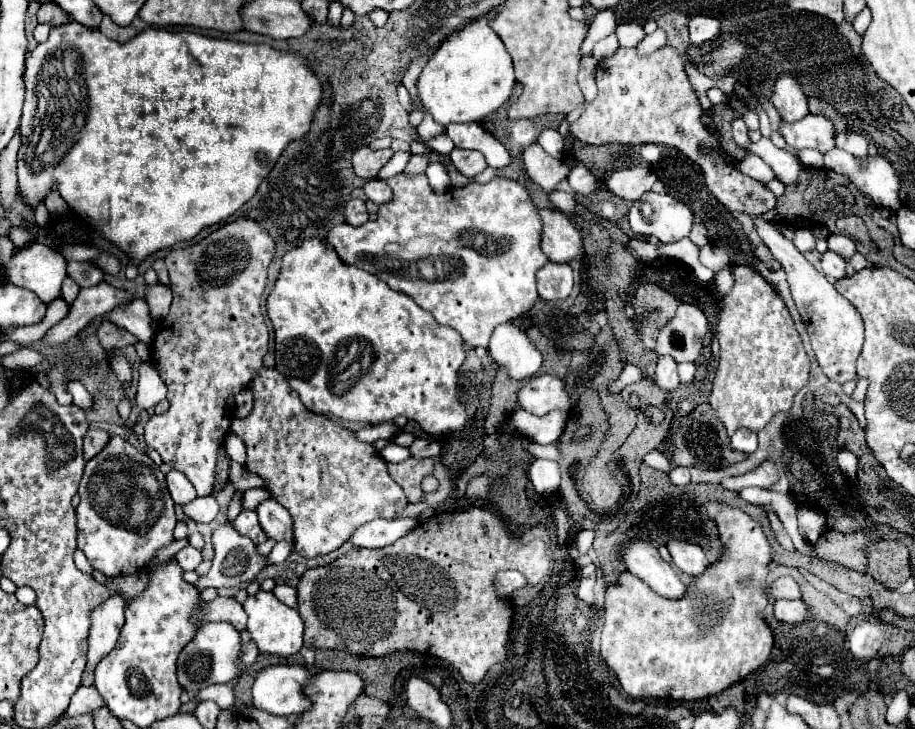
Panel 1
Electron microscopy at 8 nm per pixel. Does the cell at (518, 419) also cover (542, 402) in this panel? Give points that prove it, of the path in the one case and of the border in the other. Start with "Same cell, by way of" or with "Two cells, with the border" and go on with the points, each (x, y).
Two cells, with the border (519, 407), (526, 410), (526, 412), (531, 412), (532, 414), (541, 417), (546, 416), (554, 410), (563, 410), (564, 412), (570, 414)

